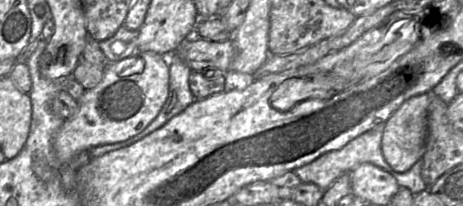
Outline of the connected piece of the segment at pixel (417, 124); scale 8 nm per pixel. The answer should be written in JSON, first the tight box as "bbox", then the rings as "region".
{"bbox":[381,94,431,173],"region":[[[420,94],[406,101],[385,122],[381,150],[386,162],[396,173],[405,173],[425,152],[428,131],[428,107],[431,94]]]}

